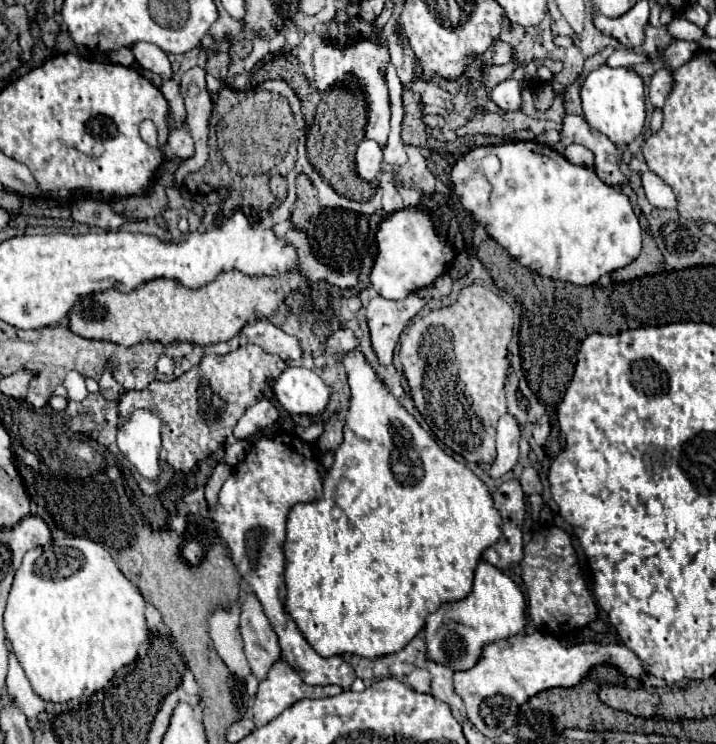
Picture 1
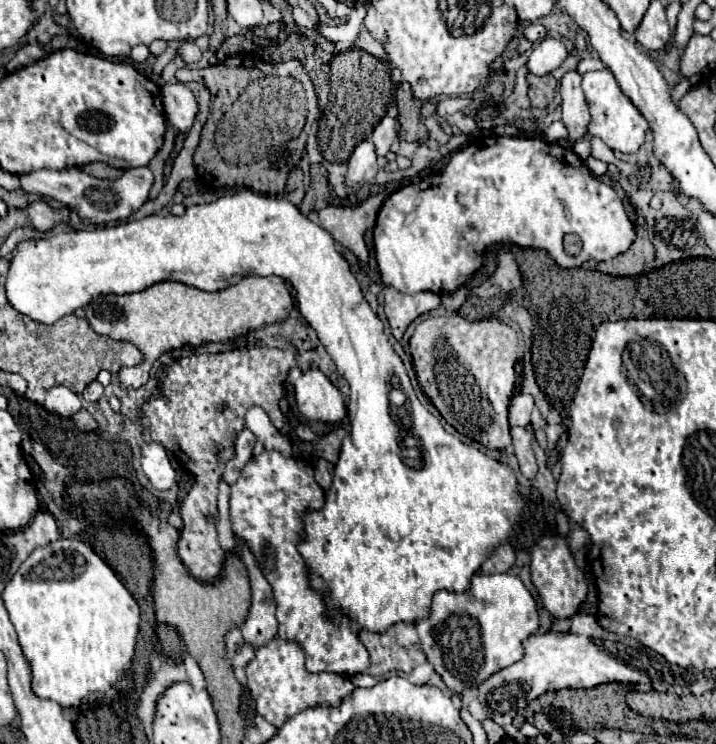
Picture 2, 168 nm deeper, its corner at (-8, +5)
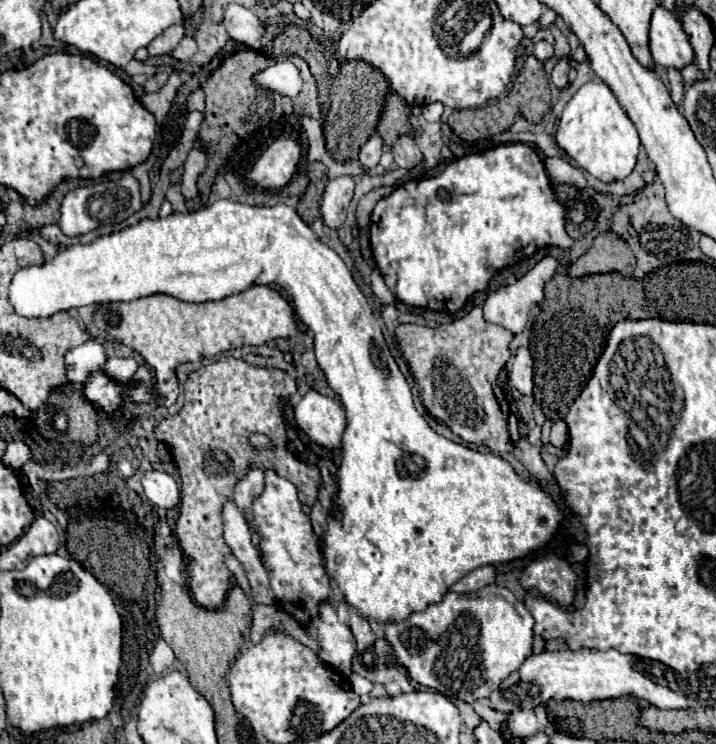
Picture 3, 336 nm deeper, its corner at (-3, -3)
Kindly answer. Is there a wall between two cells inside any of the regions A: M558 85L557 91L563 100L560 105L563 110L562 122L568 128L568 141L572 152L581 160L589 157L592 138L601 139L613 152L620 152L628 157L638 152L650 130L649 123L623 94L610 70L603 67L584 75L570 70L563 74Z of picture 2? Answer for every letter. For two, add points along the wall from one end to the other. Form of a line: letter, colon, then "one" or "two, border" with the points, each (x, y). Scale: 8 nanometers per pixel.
A: two, border (582, 75), (581, 89), (588, 109), (589, 121), (584, 133), (571, 145)

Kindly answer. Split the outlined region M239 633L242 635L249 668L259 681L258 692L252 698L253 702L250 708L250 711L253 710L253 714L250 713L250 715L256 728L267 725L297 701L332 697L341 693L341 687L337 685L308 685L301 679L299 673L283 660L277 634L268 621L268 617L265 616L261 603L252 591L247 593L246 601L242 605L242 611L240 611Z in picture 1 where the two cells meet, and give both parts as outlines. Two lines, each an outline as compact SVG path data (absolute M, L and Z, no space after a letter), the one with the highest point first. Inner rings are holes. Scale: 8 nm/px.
M252 591L240 611L239 633L252 674L259 682L267 679L269 670L283 657L277 634Z
M285 660L278 661L273 668L269 670L267 679L259 682L258 692L253 697L250 711L253 710L253 714L250 713L251 718L256 725L256 728L267 725L271 720L275 719L285 709L291 707L297 701L302 699L319 699L325 697L332 697L341 693L341 687L337 685L326 685L326 686L313 686L305 683L299 676L299 673L292 669Z

